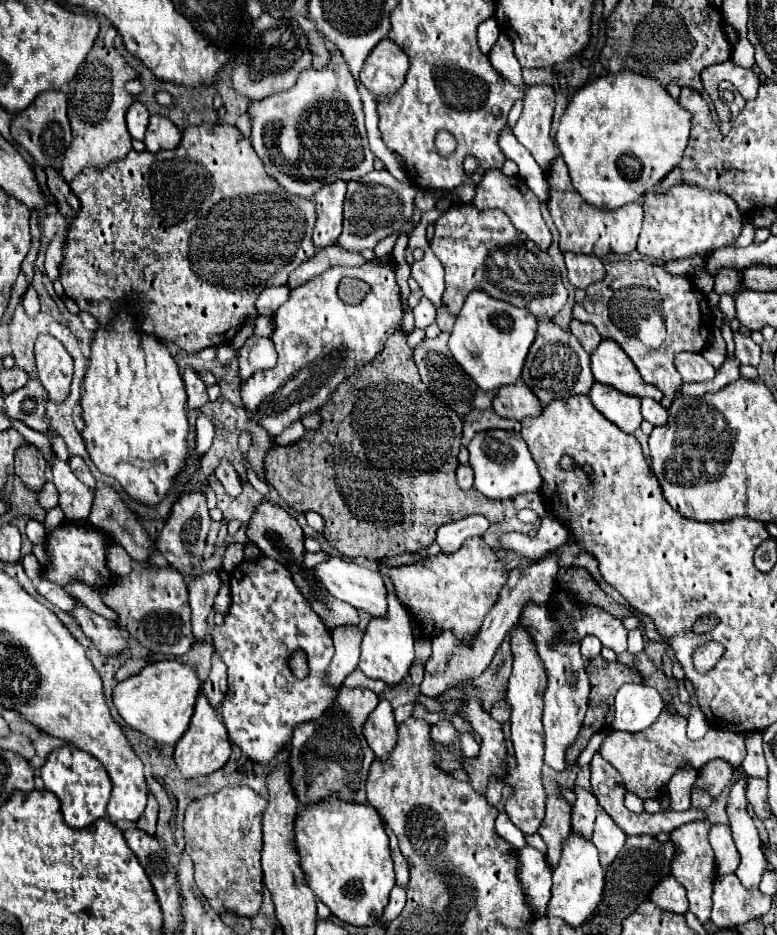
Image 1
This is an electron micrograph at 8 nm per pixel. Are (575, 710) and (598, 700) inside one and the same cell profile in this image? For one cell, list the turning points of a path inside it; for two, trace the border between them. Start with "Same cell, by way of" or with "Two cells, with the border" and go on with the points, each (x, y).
Two cells, with the border (568, 766), (565, 761), (565, 753), (568, 751), (571, 743), (577, 740), (577, 735), (584, 723), (588, 709), (590, 681), (585, 669), (586, 662)

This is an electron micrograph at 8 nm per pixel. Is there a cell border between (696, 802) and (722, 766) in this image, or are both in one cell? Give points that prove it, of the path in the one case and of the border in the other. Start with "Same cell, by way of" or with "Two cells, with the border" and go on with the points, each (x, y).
Two cells, with the border (692, 790), (702, 790), (702, 792), (707, 792), (712, 798), (714, 798)

